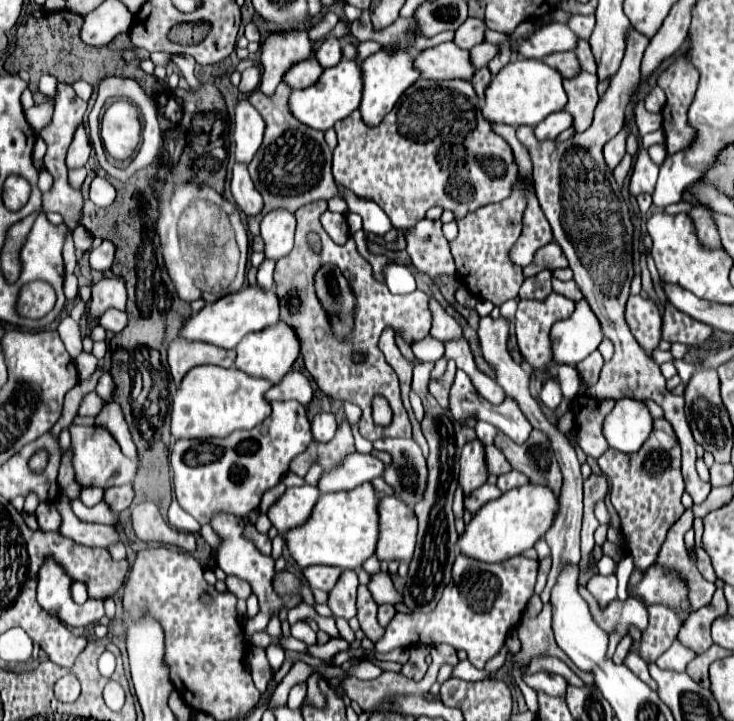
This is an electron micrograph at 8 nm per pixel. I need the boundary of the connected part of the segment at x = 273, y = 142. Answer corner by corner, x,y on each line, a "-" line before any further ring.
279,84
273,96
265,96
259,88
249,94
249,102
261,112
267,122
263,144
249,164
251,180
265,202
261,214
247,218
247,228
253,236
259,234
259,222
271,210
283,208
295,212
297,208
315,200
331,200
335,196
343,198
331,176
331,150
323,140
323,132
303,126
291,116
287,108
289,94
291,88
287,88
285,84

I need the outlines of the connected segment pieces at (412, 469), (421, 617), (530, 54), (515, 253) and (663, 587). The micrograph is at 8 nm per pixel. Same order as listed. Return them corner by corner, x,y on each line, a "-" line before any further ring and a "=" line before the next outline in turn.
383,438
373,442
373,448
391,454
391,464
385,466
383,480
395,490
397,498
401,498
407,506
415,506
423,498
427,482
427,464
417,442
413,442
413,438
=
457,556
453,564
453,578
437,604
429,614
405,614
399,612
389,622
385,636
375,644
377,652
391,652
395,648
409,648
413,644
451,644
455,650
465,650
469,662
483,670
505,644
507,632
513,630
533,596
537,578
537,560
515,556
499,564
477,562
467,556
=
545,24
527,38
517,40
517,54
521,58
541,60
545,54
573,50
577,46
577,40
579,38
565,24
=
529,182
525,184
525,198
527,198
527,208
523,214
523,232
510,251
511,261
517,266
527,266
533,260
533,254
537,252
537,248
553,240
551,226
543,216
539,202
535,198
533,186
=
659,564
651,566
641,582
635,584
629,592
645,604
663,604
667,608
673,608
677,614
689,610
689,590
686,584
674,571
668,571

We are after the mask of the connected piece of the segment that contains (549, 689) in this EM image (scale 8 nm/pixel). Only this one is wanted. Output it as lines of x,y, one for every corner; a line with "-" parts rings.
537,672
537,674
523,674
523,680
537,692
549,694
549,696
557,696
557,698
565,698
567,694
567,682
563,676
557,674
547,674
547,672

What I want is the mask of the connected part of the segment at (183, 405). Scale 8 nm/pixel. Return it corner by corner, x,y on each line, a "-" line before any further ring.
197,366
181,380
171,404
171,434
179,438
213,438
229,436
235,430
249,430
263,422
271,412
263,394
273,384
269,380
251,378
237,368

